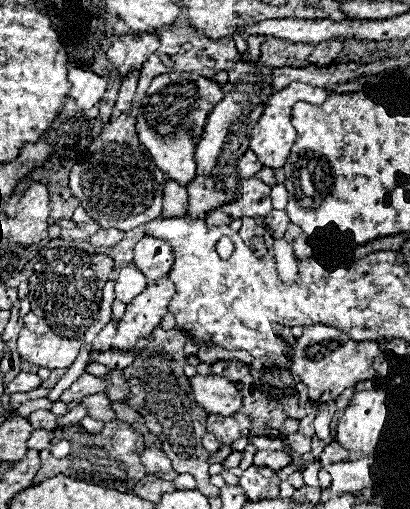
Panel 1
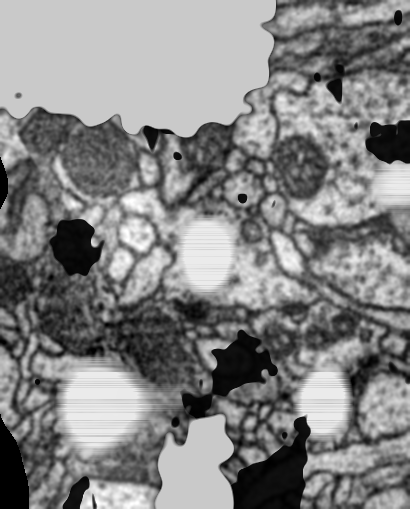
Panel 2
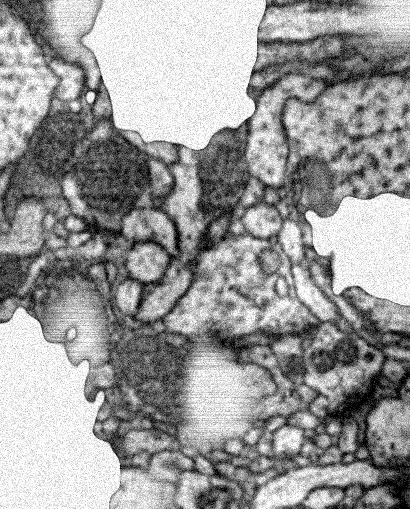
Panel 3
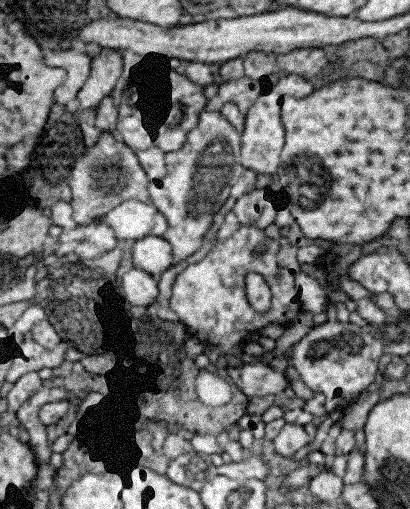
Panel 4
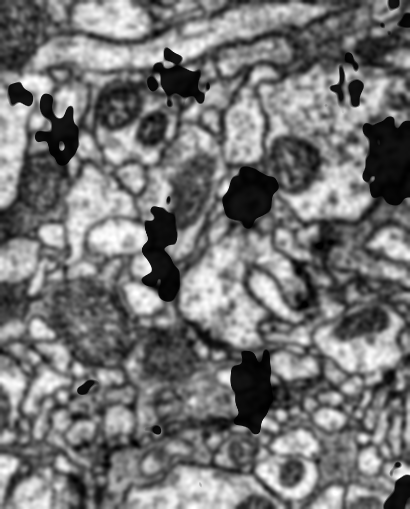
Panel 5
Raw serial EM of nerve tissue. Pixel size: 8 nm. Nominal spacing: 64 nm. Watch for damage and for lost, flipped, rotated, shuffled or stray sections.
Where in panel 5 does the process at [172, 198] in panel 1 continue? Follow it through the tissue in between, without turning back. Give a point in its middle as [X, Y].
[132, 178]

